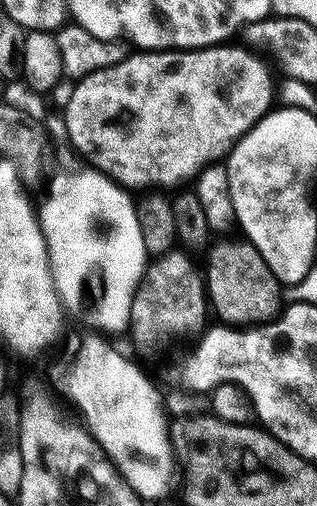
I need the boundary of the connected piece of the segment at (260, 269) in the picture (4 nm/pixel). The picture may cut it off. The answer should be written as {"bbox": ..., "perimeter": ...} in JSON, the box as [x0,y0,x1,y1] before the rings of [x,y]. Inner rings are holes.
{"bbox":[202,238,282,326],"perimeter":[[[224,238],[221,244],[213,243],[207,249],[208,269],[202,275],[206,281],[206,295],[217,321],[228,326],[259,326],[275,320],[282,311],[280,291],[282,285],[266,266],[262,254],[250,243]]]}

